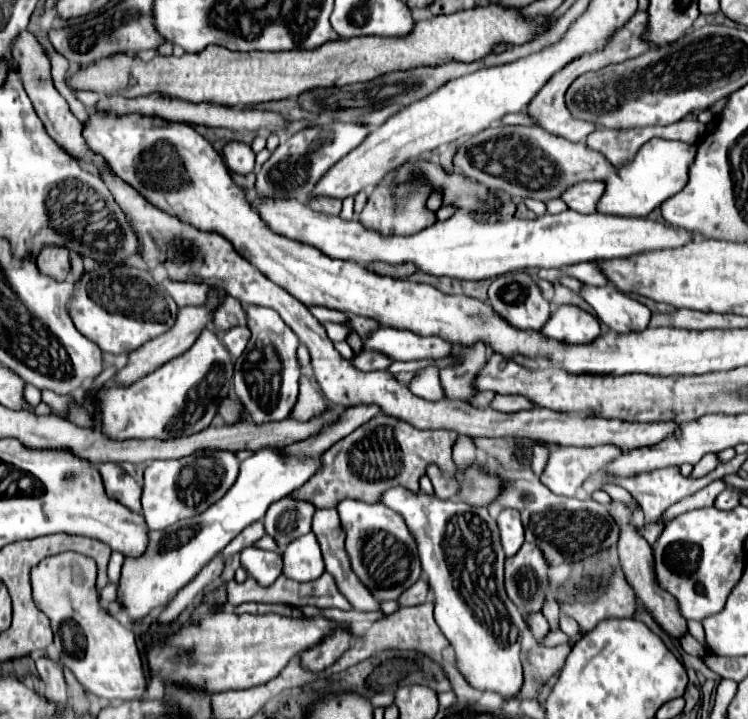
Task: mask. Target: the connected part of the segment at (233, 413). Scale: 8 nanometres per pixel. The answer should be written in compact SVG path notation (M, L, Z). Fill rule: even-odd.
M224 399L222 401L222 405L220 405L220 409L218 409L218 415L226 421L226 423L236 423L236 421L240 421L240 401L230 401L230 399Z

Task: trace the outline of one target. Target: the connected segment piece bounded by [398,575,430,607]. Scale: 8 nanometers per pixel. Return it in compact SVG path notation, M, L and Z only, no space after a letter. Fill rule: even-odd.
M424 575L424 581L416 581L408 591L406 595L402 595L398 601L400 601L400 607L408 607L408 605L420 605L426 601L426 595L430 593L430 585L426 585L426 575Z

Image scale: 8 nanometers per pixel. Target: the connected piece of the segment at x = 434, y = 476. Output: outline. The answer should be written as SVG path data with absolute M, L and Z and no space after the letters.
M430 465L428 467L428 477L430 477L430 481L434 485L434 491L436 491L436 495L440 499L456 499L458 497L458 489L456 489L458 487L458 481L454 481L450 477L444 477L438 471L438 467Z

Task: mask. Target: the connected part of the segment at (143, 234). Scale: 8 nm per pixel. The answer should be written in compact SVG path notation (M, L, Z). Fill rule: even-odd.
M114 173L104 175L104 183L128 215L140 243L142 243L142 259L148 263L150 269L162 265L168 271L168 277L174 281L192 281L192 283L206 283L216 285L220 289L226 289L228 295L236 297L240 303L250 305L262 305L274 309L282 321L298 335L300 343L306 345L310 357L312 357L312 369L314 377L320 383L324 395L332 405L338 405L342 409L354 407L354 405L370 405L376 403L382 407L386 415L400 417L404 421L410 421L418 429L450 429L458 435L468 437L524 437L534 441L546 441L546 443L560 443L560 445L602 445L612 443L622 447L624 451L632 451L636 447L646 447L660 443L666 439L674 429L676 423L628 423L620 419L604 419L604 417L582 417L574 413L558 413L550 409L530 409L530 411L518 411L518 413L498 413L496 409L478 409L472 407L466 401L426 401L416 397L406 385L398 385L394 381L394 375L388 371L374 371L374 373L362 373L360 369L354 369L352 361L344 359L336 349L334 343L328 339L322 323L310 313L310 309L292 297L286 289L272 283L264 273L254 269L244 257L236 253L232 243L212 231L200 231L194 229L188 223L182 223L180 219L164 213L162 209L150 205L142 195L138 195L136 189L132 189L128 183L124 183Z

